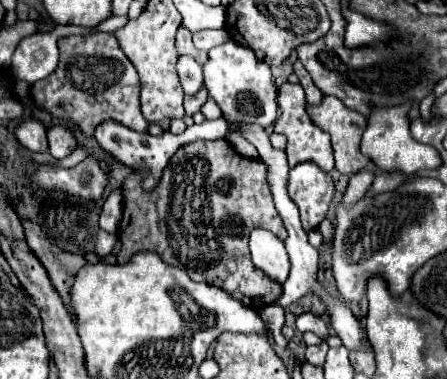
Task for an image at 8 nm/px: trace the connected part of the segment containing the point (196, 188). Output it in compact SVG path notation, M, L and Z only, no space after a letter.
M224 138L212 142L196 140L176 150L176 154L168 160L168 166L164 168L154 190L146 192L140 186L140 174L128 174L122 184L122 192L124 216L118 232L118 238L122 242L118 264L126 264L136 252L154 250L162 256L164 262L182 268L192 280L218 286L246 306L258 308L280 298L282 286L278 282L272 282L272 278L268 278L252 264L248 250L248 236L254 228L266 228L272 230L278 238L286 238L286 228L274 208L272 192L268 186L268 168L264 166L264 162L260 162L258 158L250 160L236 154L236 150L232 150L232 146Z

